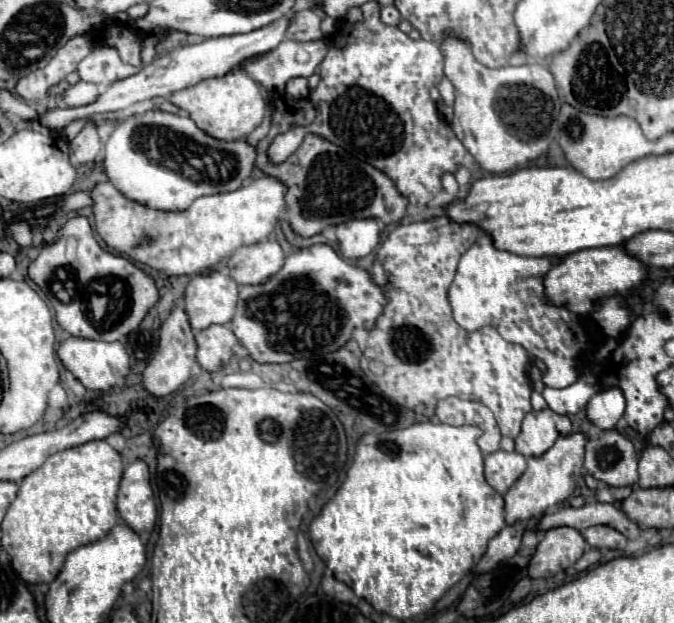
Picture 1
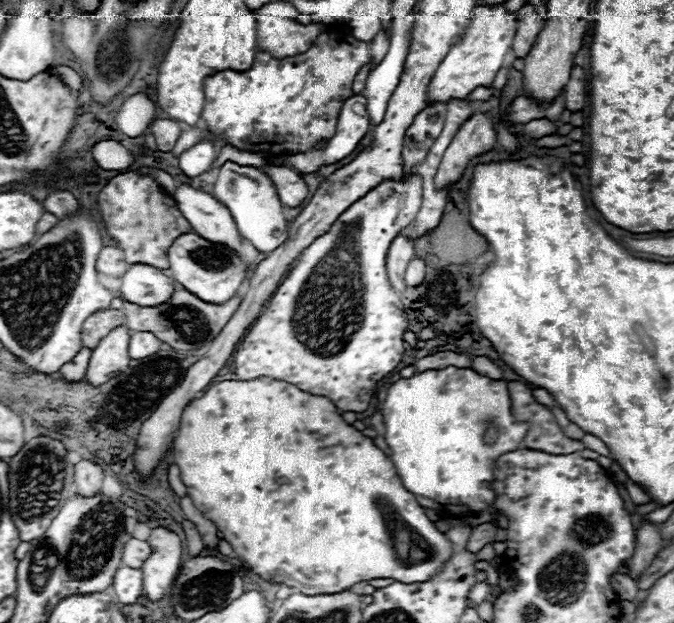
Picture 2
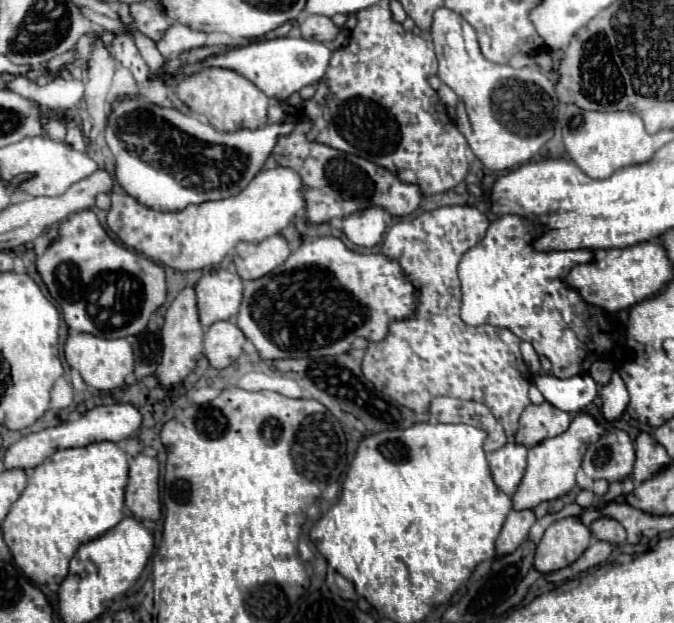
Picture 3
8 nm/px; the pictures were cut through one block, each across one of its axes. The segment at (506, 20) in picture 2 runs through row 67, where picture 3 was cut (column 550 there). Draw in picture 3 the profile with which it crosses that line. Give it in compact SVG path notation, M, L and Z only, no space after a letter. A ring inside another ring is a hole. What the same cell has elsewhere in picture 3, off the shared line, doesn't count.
M578 414L570 428L554 438L548 438L540 442L538 446L528 450L528 468L524 472L524 478L512 496L514 510L534 510L542 502L554 502L556 498L568 494L576 486L576 472L580 470L586 446L596 442L604 428L596 424L596 420L588 414Z

